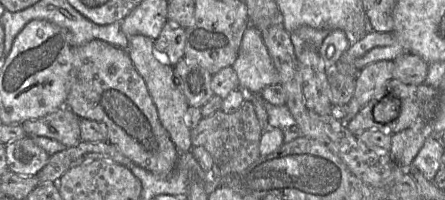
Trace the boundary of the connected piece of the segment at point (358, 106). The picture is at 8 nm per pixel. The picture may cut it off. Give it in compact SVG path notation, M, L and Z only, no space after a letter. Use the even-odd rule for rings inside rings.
M379 61L359 72L353 97L348 103L345 121L351 120L384 84L393 79L393 68L393 61Z

